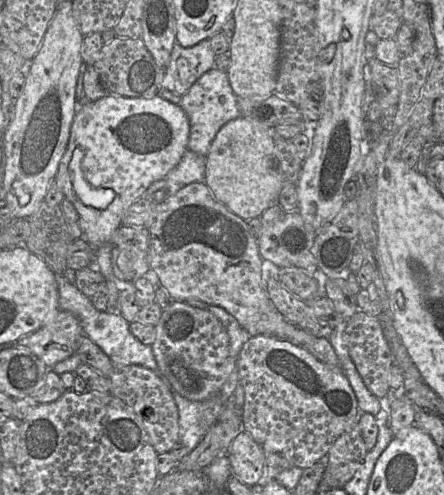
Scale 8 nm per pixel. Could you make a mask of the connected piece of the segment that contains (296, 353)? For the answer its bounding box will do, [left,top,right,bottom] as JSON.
[238,335,362,469]

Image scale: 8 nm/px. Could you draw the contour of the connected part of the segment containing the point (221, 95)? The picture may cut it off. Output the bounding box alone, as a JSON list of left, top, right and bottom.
[179,67,243,158]

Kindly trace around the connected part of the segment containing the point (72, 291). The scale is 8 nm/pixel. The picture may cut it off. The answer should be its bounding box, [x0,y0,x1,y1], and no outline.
[54,272,158,371]

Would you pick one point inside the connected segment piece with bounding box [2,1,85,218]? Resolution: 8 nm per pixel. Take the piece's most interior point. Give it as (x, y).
(36, 139)

